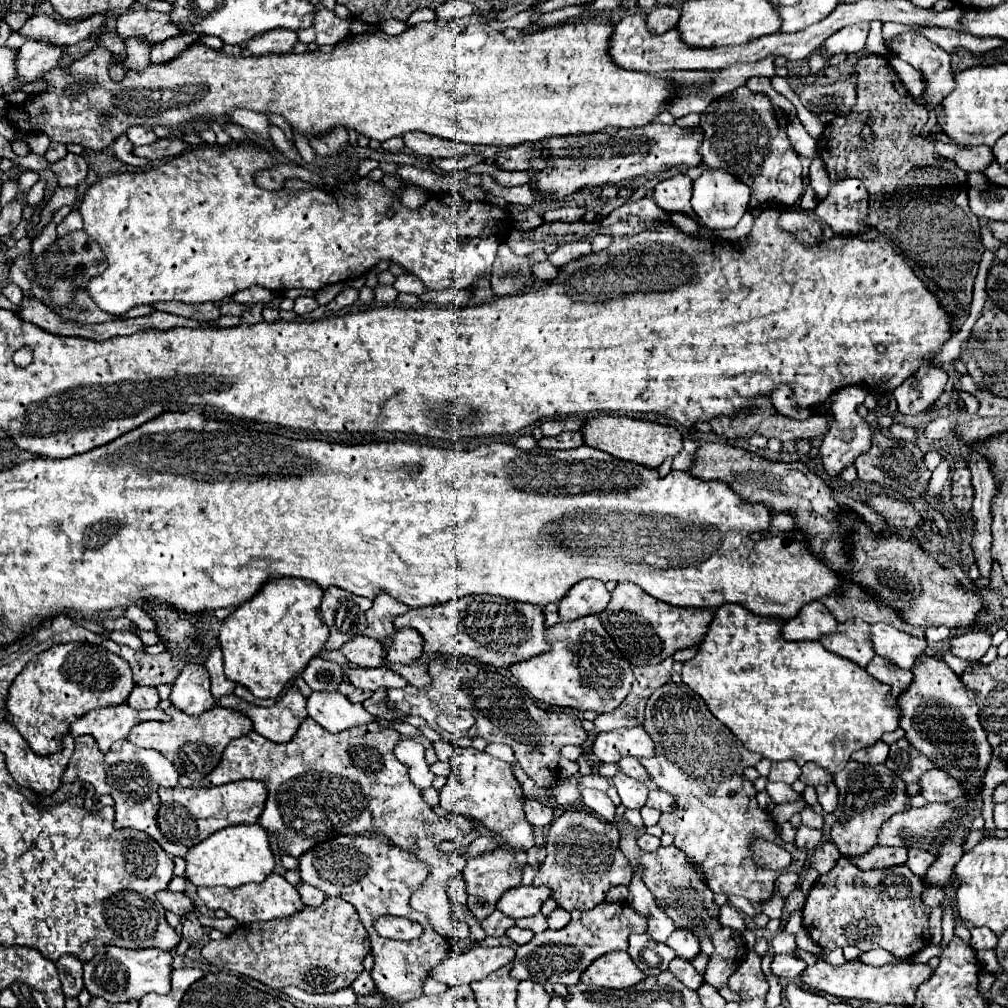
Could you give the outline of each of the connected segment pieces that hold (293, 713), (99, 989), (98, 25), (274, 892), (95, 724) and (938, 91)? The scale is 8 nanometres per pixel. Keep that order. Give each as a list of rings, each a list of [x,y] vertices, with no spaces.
[[[293,686],[287,690],[283,698],[279,698],[269,708],[249,704],[235,694],[221,698],[219,706],[233,708],[237,712],[243,712],[251,718],[253,730],[261,736],[265,736],[271,742],[289,742],[293,734],[297,732],[299,724],[307,718],[307,700],[301,696],[301,692]]]
[[[109,946],[105,954],[95,956],[85,962],[85,988],[91,996],[105,998],[107,1002],[129,1002],[141,1000],[149,992],[167,994],[171,988],[171,972],[173,972],[173,956],[167,950],[145,948],[145,950],[125,950],[117,946]]]
[[[37,14],[29,16],[27,22],[17,32],[25,36],[25,40],[43,40],[51,42],[53,46],[67,48],[89,38],[91,34],[101,34],[103,22],[105,22],[103,14],[95,14],[81,22],[61,22],[55,20],[53,16]]]
[[[275,872],[269,874],[259,884],[247,884],[247,886],[239,886],[235,890],[223,888],[223,886],[215,886],[215,888],[201,886],[201,888],[197,888],[197,894],[209,910],[223,908],[229,916],[233,916],[241,924],[251,924],[251,922],[261,922],[261,920],[275,920],[275,918],[289,918],[289,916],[297,914],[303,908],[303,902],[301,902],[301,896],[299,896],[297,888],[291,886],[281,874],[275,874]]]
[[[127,704],[121,706],[109,706],[91,710],[79,720],[71,724],[71,736],[83,736],[91,734],[99,742],[99,750],[107,752],[115,740],[127,738],[129,730],[135,724],[141,724],[145,720],[167,720],[167,714],[159,708],[153,710],[133,710]]]
[[[915,30],[897,34],[891,42],[891,52],[909,62],[915,70],[923,72],[927,86],[923,96],[929,104],[929,110],[935,110],[935,106],[939,106],[941,100],[955,88],[955,74],[949,64],[949,52],[933,44],[923,34]]]

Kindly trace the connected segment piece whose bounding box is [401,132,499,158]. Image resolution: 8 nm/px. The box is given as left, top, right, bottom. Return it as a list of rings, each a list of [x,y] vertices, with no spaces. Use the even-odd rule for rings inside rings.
[[[407,132],[401,138],[405,142],[405,148],[409,148],[415,156],[427,156],[427,158],[455,158],[467,154],[481,154],[491,158],[499,152],[493,146],[471,146],[463,142],[451,142],[425,132]]]

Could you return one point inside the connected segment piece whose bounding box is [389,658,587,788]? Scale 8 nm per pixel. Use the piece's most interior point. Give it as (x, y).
(504, 713)

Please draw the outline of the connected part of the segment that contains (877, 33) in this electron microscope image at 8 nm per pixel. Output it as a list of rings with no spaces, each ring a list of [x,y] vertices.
[[[872,21],[870,23],[870,30],[867,37],[865,49],[872,54],[879,54],[886,56],[888,54],[887,47],[884,44],[882,37],[882,23],[879,21]]]

